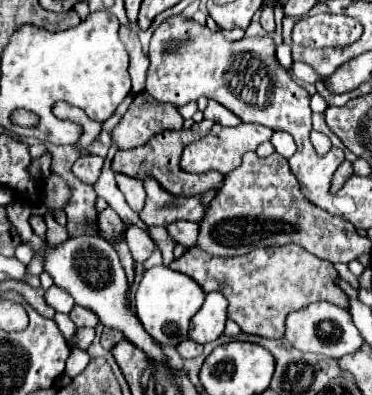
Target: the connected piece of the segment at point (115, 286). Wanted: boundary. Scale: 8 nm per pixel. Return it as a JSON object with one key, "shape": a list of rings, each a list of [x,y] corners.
{"shape":[[[79,235],[79,237],[69,237],[65,243],[57,245],[55,249],[47,247],[45,271],[53,277],[57,287],[71,293],[77,305],[95,311],[95,315],[103,325],[123,331],[133,345],[143,349],[155,361],[167,365],[159,345],[147,335],[147,331],[141,327],[139,319],[135,317],[133,309],[127,305],[127,291],[129,291],[127,277],[119,263],[119,257],[115,255],[115,249],[107,239],[99,235]]]}

